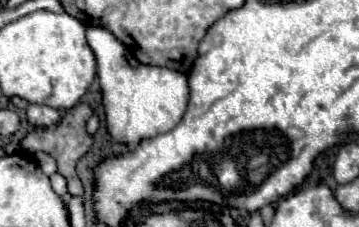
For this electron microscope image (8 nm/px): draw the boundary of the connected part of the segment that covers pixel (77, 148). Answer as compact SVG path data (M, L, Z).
M78 103L76 107L68 109L60 123L54 127L54 129L34 129L24 141L22 141L22 149L28 151L28 153L36 153L36 151L46 151L50 153L56 163L58 163L58 173L66 177L66 183L68 183L68 191L70 195L80 195L82 193L82 183L76 175L76 161L92 147L94 143L94 137L86 131L86 121L90 119L92 115L92 107L86 105L86 103Z

